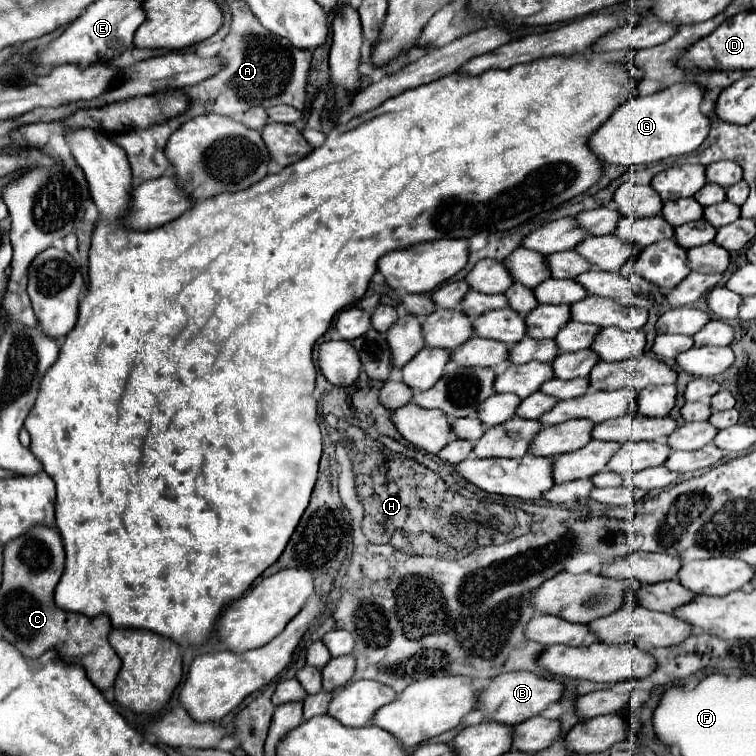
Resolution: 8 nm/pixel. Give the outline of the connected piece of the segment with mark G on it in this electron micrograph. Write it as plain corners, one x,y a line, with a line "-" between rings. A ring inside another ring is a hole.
675,83
647,97
633,97
591,135
591,151
607,165
649,165
667,157
687,155
709,137
711,119
699,111
705,89
697,83

